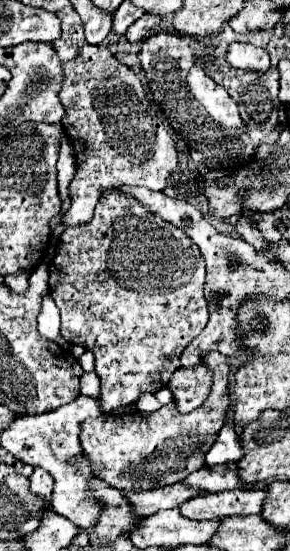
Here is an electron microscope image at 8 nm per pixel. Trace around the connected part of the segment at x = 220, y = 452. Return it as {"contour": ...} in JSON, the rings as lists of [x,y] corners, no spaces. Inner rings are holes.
{"contour":[[[225,425],[221,429],[221,433],[217,435],[217,441],[209,449],[209,453],[205,455],[205,465],[213,467],[219,463],[233,463],[241,457],[243,457],[243,451],[239,445],[239,437],[235,435],[233,425]]]}

